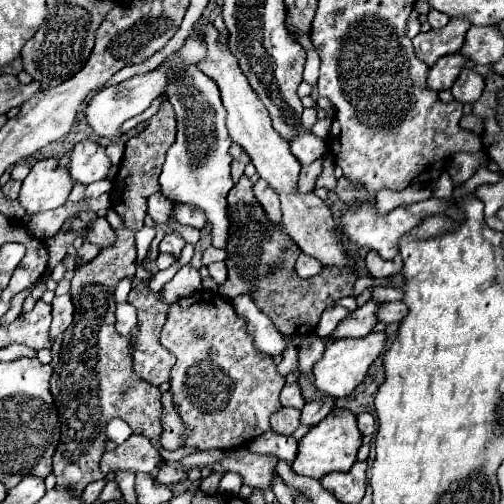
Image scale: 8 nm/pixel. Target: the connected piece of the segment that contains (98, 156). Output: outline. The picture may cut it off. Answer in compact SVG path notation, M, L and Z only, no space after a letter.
M88 138L78 142L72 152L70 160L70 176L80 184L90 184L96 180L108 178L110 172L110 158L96 140Z

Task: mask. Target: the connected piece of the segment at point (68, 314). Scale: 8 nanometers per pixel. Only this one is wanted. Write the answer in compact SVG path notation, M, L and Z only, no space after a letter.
M62 294L62 296L54 296L52 300L52 326L50 326L50 340L54 340L58 334L62 334L74 318L74 304L72 304L72 296Z

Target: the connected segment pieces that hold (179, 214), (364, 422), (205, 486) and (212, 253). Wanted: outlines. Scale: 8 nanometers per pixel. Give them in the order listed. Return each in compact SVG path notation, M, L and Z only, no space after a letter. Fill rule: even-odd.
M180 204L176 210L174 210L176 218L180 224L186 224L186 226L194 226L198 230L202 230L208 220L206 220L206 214L204 210L200 210L198 206L188 206L188 204Z
M360 414L358 416L358 428L364 436L370 436L376 432L376 418L372 414Z
M212 473L207 478L203 479L200 484L200 489L208 495L212 495L217 493L220 480L222 478L222 475L219 473Z
M210 246L210 248L204 252L204 256L202 256L202 264L204 264L204 266L208 266L208 264L212 264L212 262L218 262L218 260L226 260L226 250L220 250L220 248Z

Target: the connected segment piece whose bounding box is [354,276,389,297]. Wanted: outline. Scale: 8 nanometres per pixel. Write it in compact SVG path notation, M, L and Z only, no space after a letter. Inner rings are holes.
M370 276L358 277L354 285L354 297L357 297L365 288L374 286L388 286L388 278L373 278Z

